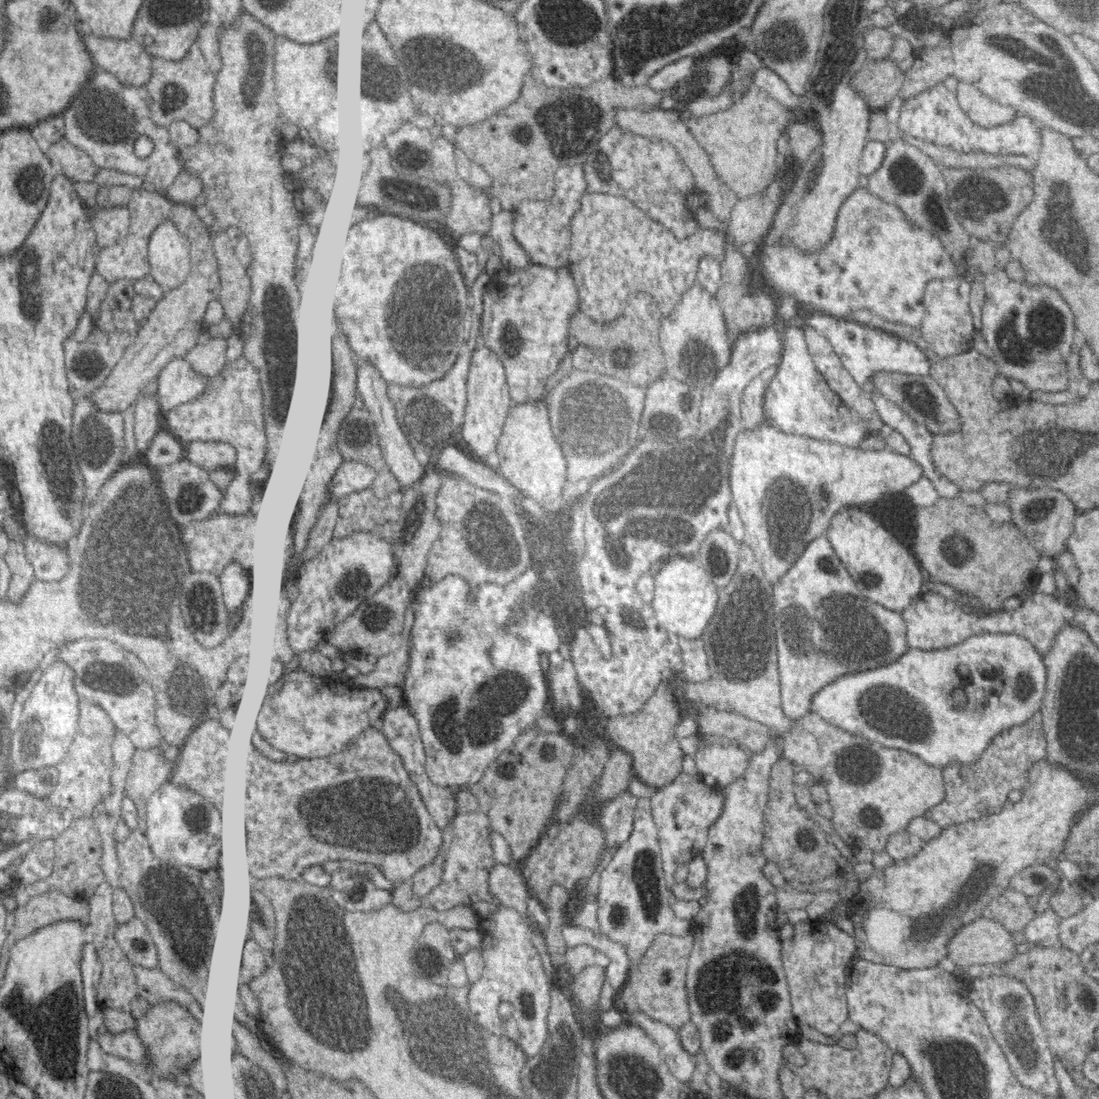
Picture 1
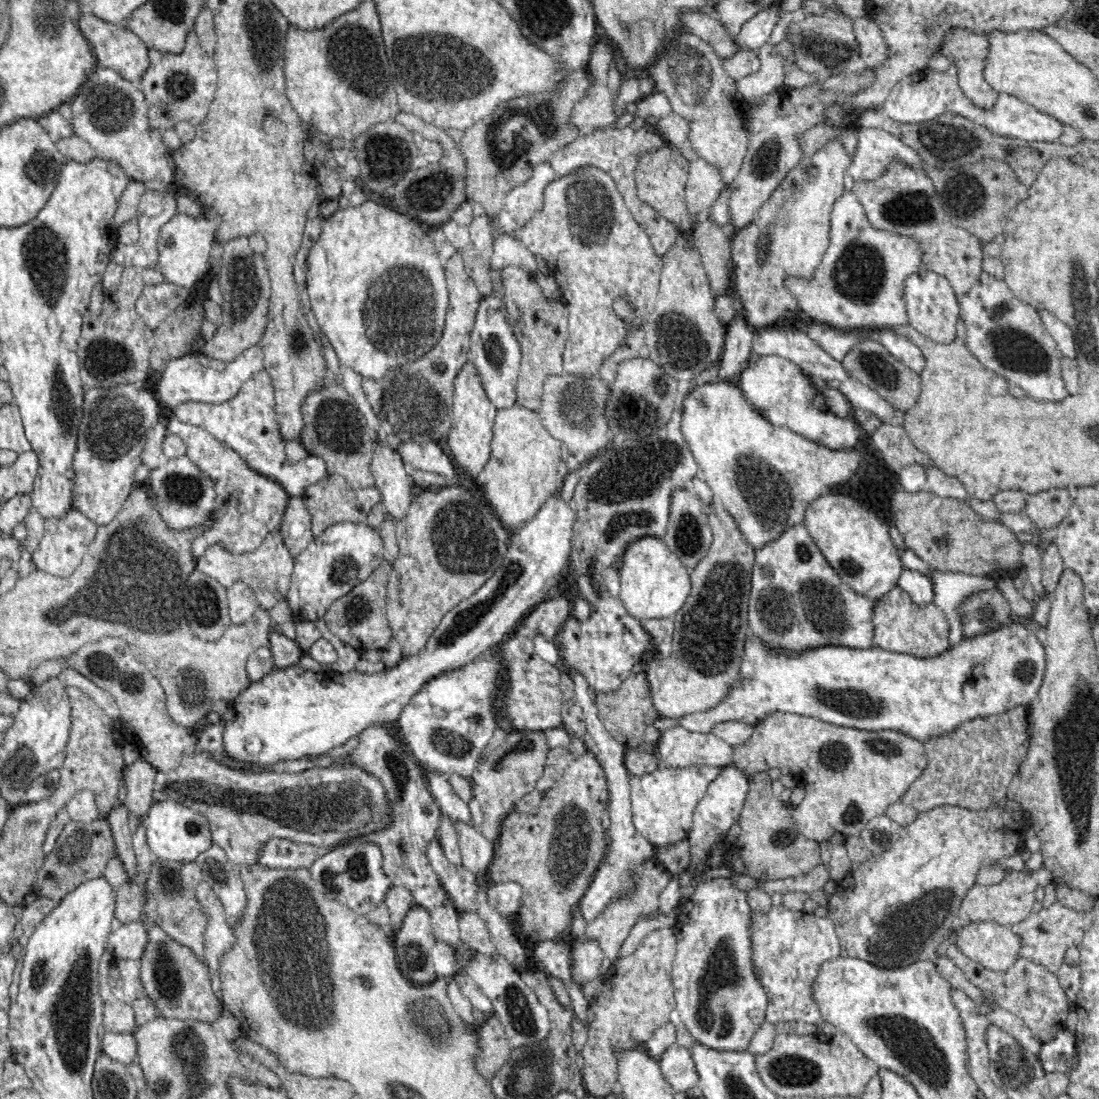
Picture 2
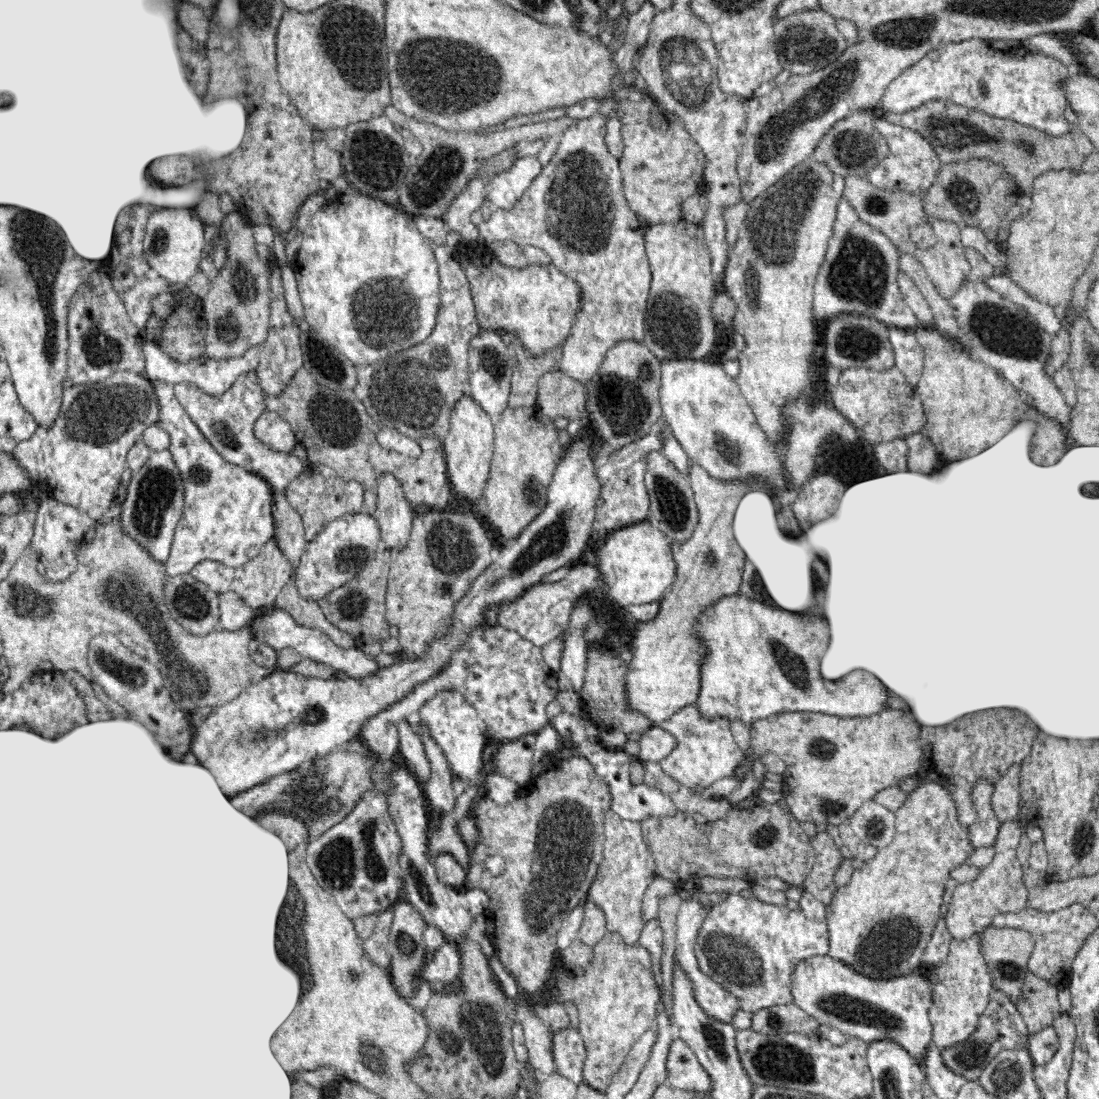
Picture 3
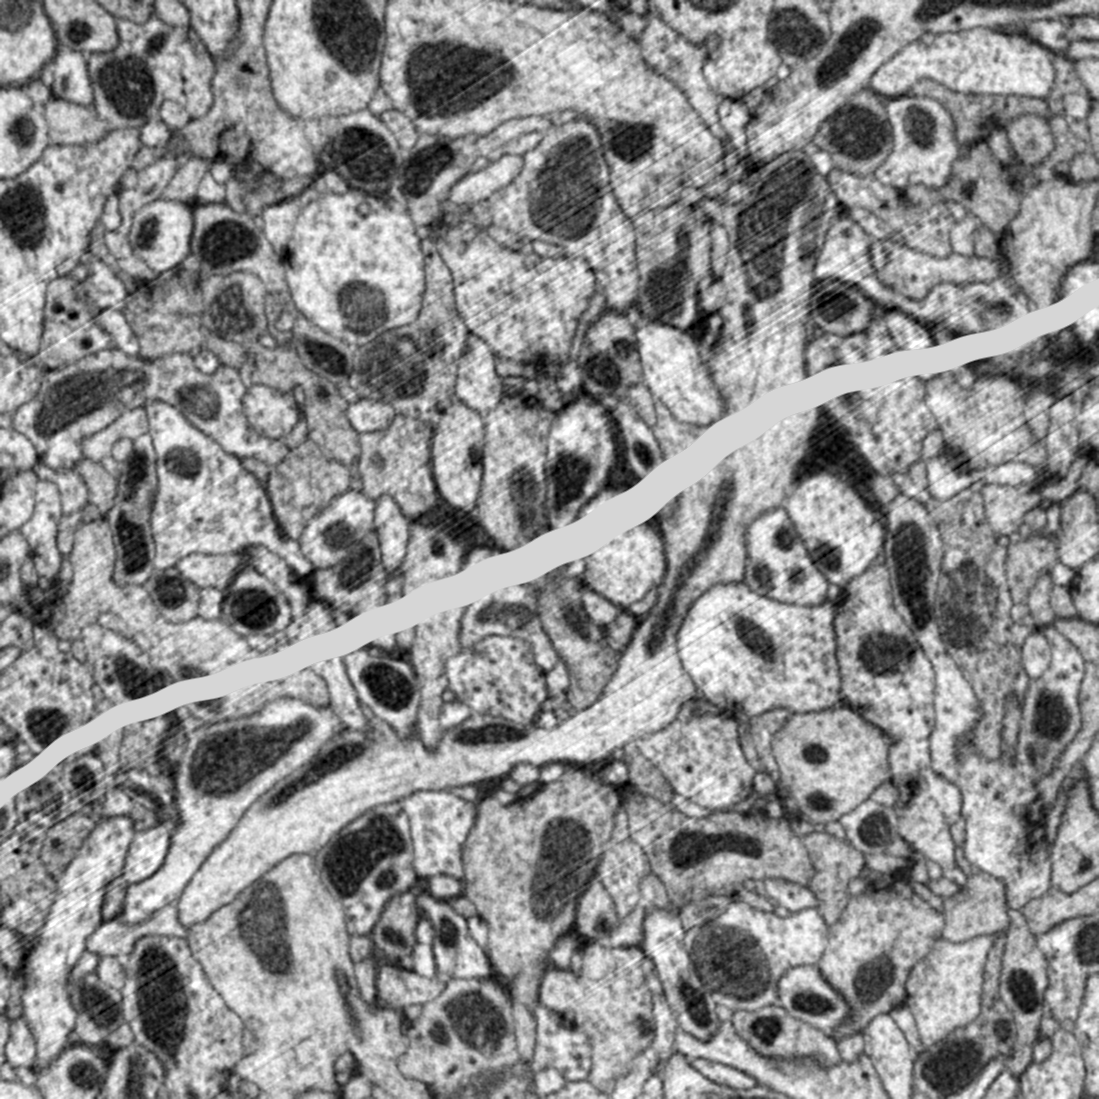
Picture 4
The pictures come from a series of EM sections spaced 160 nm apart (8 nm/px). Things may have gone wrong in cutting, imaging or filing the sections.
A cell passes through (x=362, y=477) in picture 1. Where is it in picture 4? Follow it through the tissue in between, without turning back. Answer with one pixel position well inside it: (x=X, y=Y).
(x=66, y=411)

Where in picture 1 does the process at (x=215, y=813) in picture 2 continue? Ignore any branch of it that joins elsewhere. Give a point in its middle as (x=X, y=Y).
(x=360, y=806)

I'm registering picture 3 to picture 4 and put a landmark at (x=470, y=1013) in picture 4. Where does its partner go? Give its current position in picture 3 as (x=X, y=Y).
(x=465, y=1003)

